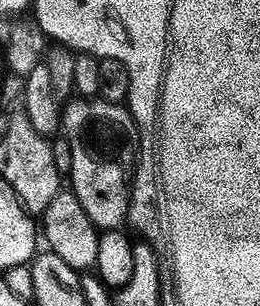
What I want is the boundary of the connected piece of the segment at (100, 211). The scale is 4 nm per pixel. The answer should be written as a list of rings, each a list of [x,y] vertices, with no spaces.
[[[74,98],[65,105],[62,113],[62,128],[65,139],[70,141],[72,166],[69,175],[74,176],[72,190],[80,198],[80,206],[92,218],[94,227],[99,230],[118,230],[127,223],[130,214],[130,189],[132,173],[136,163],[136,125],[125,107],[108,104],[101,98],[88,101]]]

